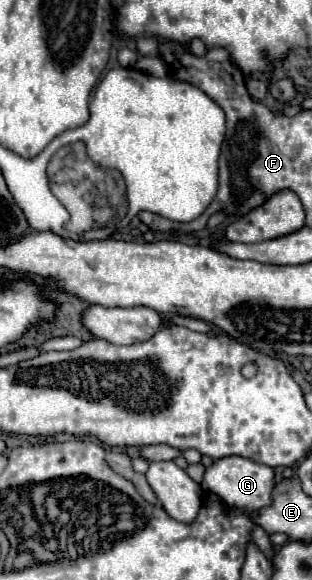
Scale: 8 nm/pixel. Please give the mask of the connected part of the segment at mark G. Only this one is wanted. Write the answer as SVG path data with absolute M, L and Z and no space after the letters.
M223 457L213 461L205 473L201 487L217 497L221 497L229 507L241 507L241 509L261 509L271 503L269 493L273 485L273 469L269 465L255 463L247 457Z

